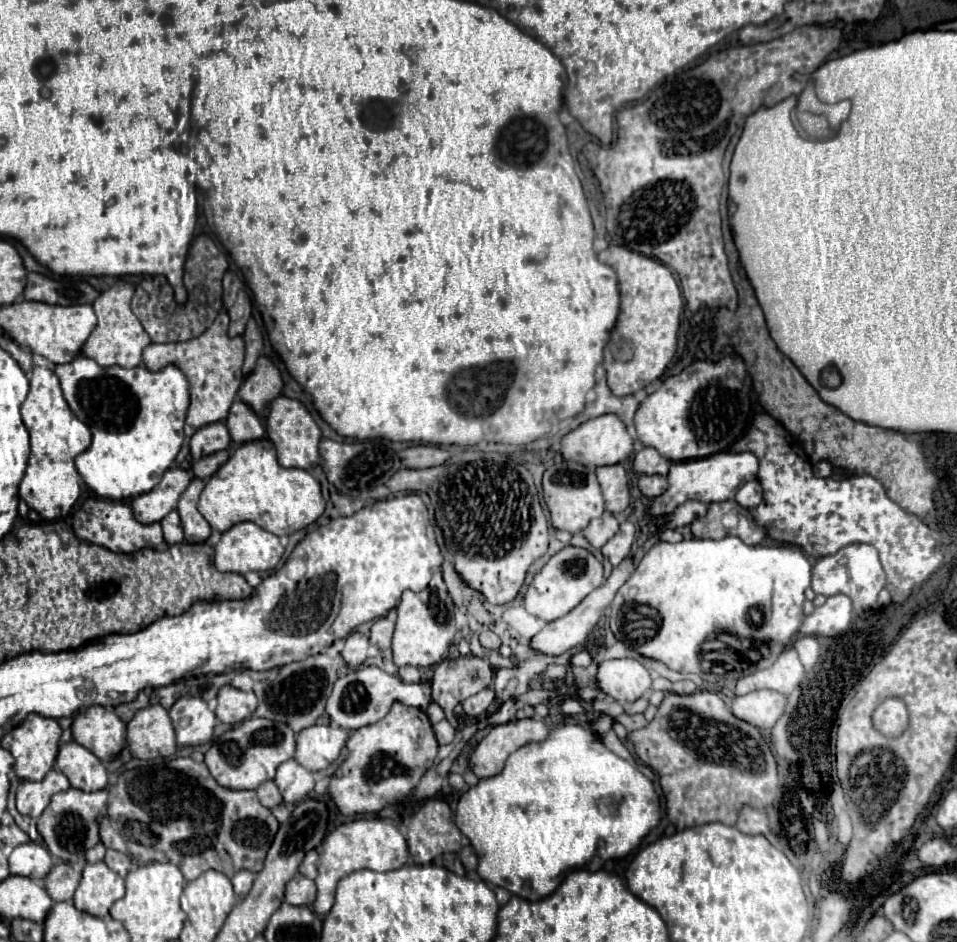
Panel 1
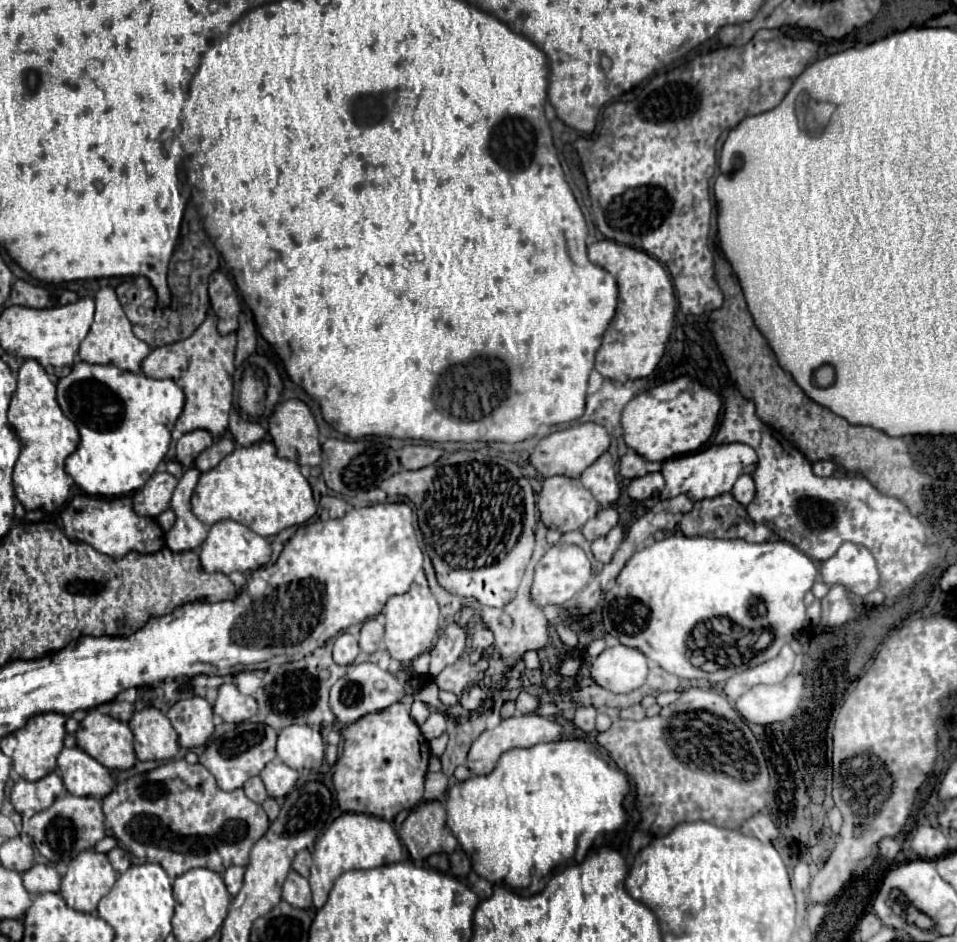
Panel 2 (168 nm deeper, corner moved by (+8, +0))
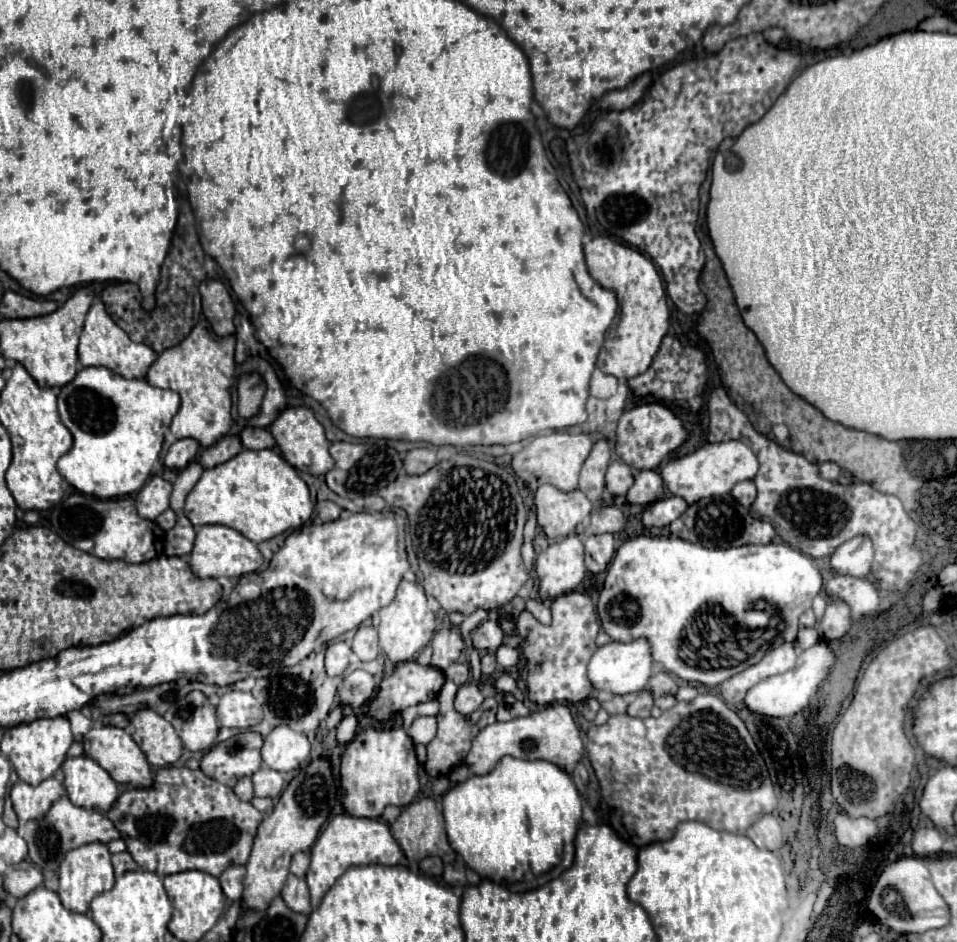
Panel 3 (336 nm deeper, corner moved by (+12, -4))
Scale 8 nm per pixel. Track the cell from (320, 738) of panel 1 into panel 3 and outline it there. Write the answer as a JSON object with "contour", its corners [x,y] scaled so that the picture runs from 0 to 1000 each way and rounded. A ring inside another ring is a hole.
{"contour":[[[292,771],[277,781],[275,811],[289,820],[304,820],[323,807],[323,798],[325,790],[319,779]]]}

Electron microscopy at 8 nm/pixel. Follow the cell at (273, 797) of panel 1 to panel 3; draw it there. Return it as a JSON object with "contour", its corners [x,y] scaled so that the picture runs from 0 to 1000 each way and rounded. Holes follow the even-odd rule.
{"contour":[[[254,826],[254,828],[250,828],[250,832],[243,837],[246,839],[246,843],[252,847],[252,849],[256,849],[256,851],[262,851],[264,849],[264,830],[262,830],[262,826]]]}

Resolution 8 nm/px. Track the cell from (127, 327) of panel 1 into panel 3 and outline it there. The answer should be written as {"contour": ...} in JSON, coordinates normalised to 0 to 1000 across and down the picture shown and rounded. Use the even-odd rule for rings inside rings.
{"contour":[[[99,318],[97,325],[93,327],[80,374],[83,374],[83,384],[87,389],[110,389],[129,401],[149,401],[154,397],[154,391],[164,380],[164,376],[156,367],[137,363],[137,359],[110,331],[110,323],[106,318]]]}

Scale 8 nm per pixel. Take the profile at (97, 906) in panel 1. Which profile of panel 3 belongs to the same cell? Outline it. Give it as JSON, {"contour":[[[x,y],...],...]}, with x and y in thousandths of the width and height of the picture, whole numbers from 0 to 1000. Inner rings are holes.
{"contour":[[[89,896],[83,898],[74,904],[70,904],[64,921],[62,921],[62,955],[64,960],[74,966],[74,968],[83,968],[89,970],[93,968],[93,960],[99,951],[110,947],[110,941],[114,943],[116,938],[120,938],[120,930],[118,930],[118,919],[116,919],[116,907],[112,904],[110,896]]]}

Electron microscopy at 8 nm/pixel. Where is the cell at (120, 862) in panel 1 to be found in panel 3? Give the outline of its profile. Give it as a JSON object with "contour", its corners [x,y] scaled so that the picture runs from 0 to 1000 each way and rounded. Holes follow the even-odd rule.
{"contour":[[[135,904],[118,907],[118,909],[116,909],[116,915],[118,915],[120,930],[126,930],[129,926],[135,926],[135,924],[141,924],[141,921],[143,921],[143,917],[141,917],[141,913],[137,911],[137,907],[135,907]]]}

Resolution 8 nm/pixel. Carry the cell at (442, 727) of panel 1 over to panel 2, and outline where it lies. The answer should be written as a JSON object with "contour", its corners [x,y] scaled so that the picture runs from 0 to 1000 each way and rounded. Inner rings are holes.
{"contour":[[[452,756],[452,758],[444,764],[444,769],[440,771],[440,777],[442,777],[442,781],[444,781],[446,786],[452,786],[452,783],[459,783],[459,781],[465,777],[465,773],[467,773],[467,762],[465,762],[465,758],[463,758],[463,756]]]}

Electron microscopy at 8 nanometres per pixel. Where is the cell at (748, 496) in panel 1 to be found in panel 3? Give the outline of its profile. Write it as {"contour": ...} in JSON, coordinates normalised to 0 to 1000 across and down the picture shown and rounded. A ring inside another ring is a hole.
{"contour":[[[776,510],[776,512],[772,512],[772,514],[768,514],[768,516],[766,516],[764,524],[766,524],[766,529],[768,529],[774,537],[783,539],[783,537],[787,535],[789,527],[791,527],[791,520],[789,520],[787,510]]]}

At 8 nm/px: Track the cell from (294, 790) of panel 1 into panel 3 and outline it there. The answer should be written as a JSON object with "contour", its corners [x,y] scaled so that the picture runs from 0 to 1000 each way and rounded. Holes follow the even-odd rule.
{"contour":[[[275,813],[271,815],[271,820],[264,822],[264,834],[266,834],[266,845],[292,847],[292,843],[298,837],[298,826],[294,820],[283,817],[281,813]]]}

